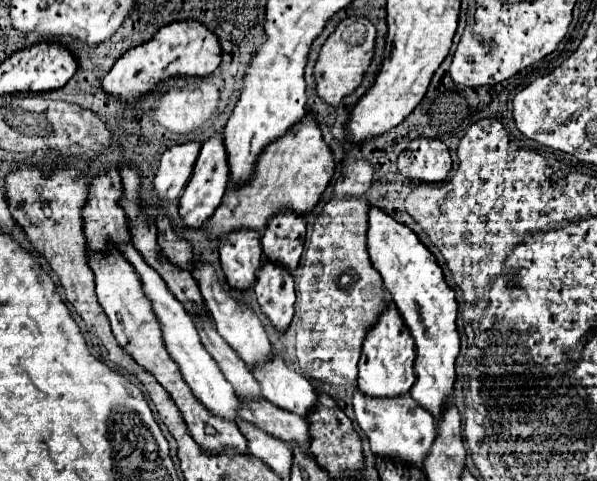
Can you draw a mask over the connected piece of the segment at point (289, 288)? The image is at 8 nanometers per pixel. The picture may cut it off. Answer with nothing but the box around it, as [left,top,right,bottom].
[256,265,294,333]

